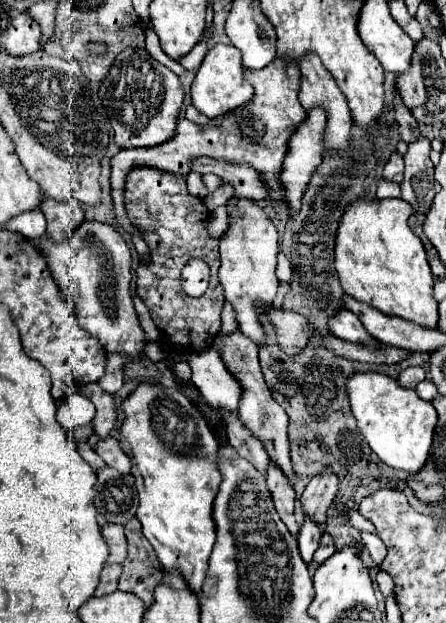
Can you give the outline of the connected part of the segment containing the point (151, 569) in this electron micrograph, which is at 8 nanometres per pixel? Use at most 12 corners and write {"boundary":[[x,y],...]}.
{"boundary":[[141,522],[125,524],[127,560],[119,590],[151,604],[153,590],[163,578],[141,532]]}

